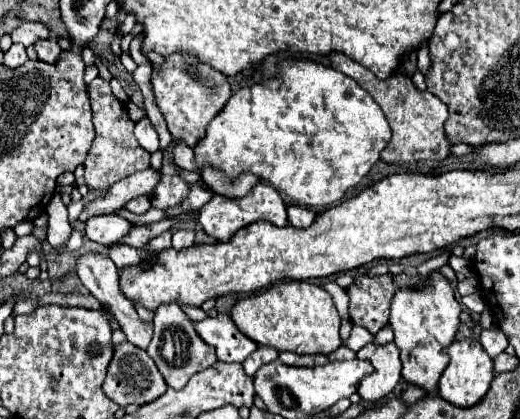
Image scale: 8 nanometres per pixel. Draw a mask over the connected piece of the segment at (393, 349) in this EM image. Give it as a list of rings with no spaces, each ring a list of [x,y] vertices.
[[[370,342],[362,350],[358,350],[356,356],[362,360],[370,360],[374,368],[372,374],[364,376],[364,380],[360,382],[358,394],[362,396],[362,400],[380,400],[388,392],[392,392],[394,386],[400,382],[402,364],[398,346],[394,342],[384,346]]]

